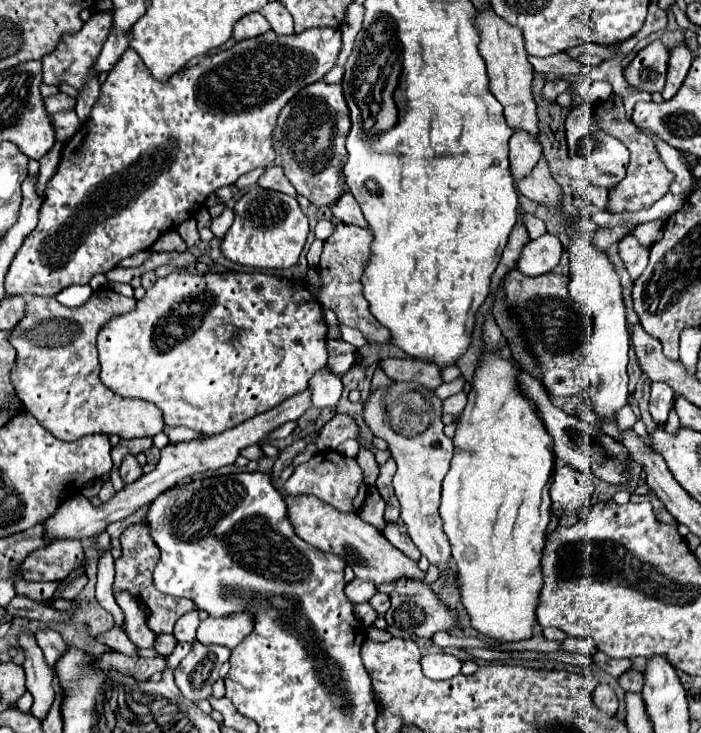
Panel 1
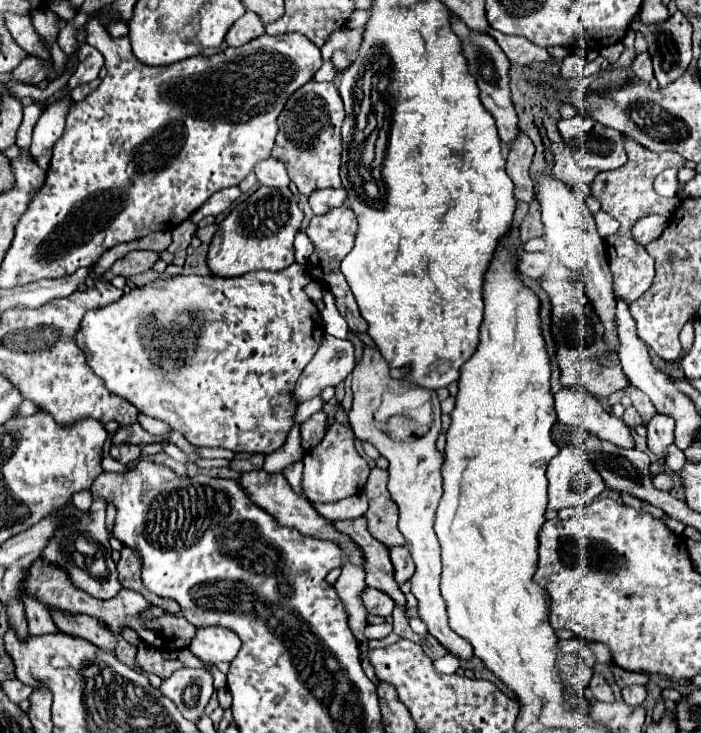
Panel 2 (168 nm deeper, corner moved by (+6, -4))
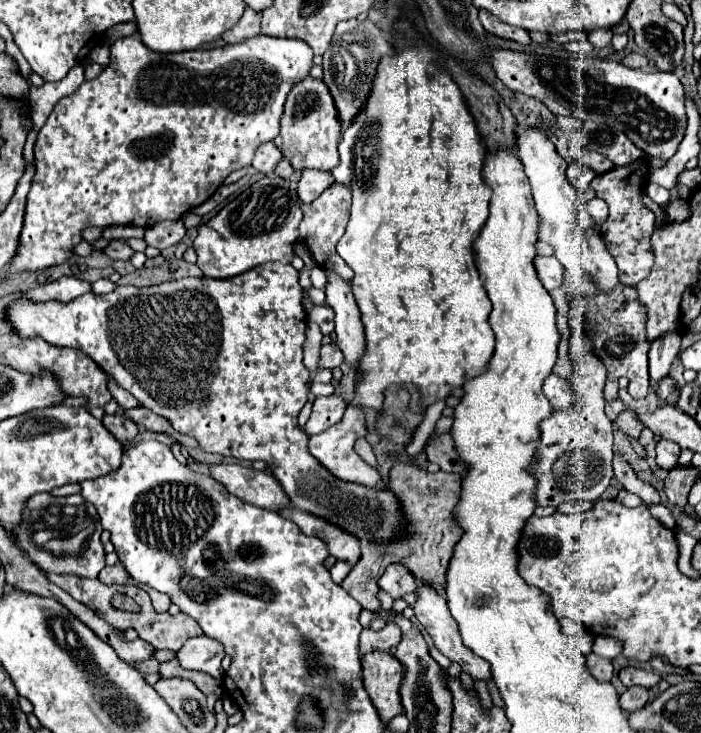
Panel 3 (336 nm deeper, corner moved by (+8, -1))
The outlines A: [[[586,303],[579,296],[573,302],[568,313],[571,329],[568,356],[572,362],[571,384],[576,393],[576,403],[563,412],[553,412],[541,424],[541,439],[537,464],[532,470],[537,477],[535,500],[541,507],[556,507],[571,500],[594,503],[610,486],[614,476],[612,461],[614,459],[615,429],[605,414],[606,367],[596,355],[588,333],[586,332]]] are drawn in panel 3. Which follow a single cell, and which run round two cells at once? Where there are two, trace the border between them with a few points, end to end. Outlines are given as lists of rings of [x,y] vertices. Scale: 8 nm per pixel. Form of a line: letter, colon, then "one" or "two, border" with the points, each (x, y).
A: one

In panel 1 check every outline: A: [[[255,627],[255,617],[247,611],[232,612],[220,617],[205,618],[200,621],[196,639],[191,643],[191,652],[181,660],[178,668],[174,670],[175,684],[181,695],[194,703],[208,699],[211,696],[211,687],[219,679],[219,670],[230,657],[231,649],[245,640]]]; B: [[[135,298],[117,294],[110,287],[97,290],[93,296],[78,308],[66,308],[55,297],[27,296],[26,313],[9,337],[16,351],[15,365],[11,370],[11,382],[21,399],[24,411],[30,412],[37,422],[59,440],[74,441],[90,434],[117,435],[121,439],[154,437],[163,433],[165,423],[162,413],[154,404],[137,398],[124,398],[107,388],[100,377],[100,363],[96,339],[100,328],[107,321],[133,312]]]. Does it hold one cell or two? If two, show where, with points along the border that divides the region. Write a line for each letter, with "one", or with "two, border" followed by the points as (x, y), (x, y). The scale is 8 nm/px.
A: two, border (196, 639), (203, 643), (219, 643), (230, 649)
B: one

